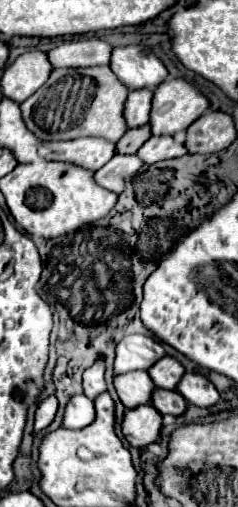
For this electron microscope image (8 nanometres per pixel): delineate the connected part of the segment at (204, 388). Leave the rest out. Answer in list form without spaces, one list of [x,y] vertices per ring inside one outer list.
[[[185,373],[179,381],[177,391],[183,395],[183,399],[187,399],[187,403],[193,403],[197,407],[211,407],[219,401],[215,385],[199,373]]]

